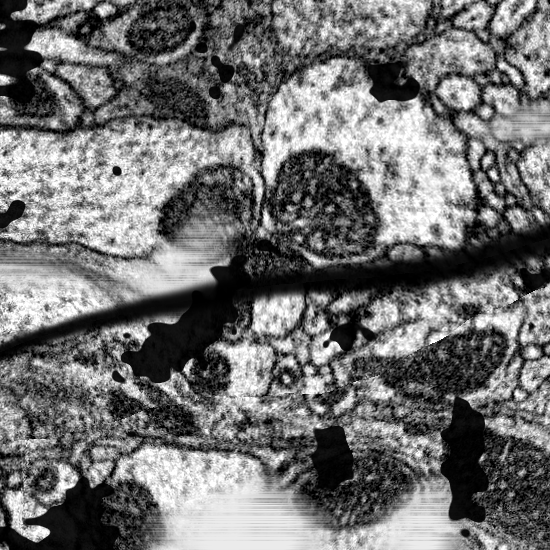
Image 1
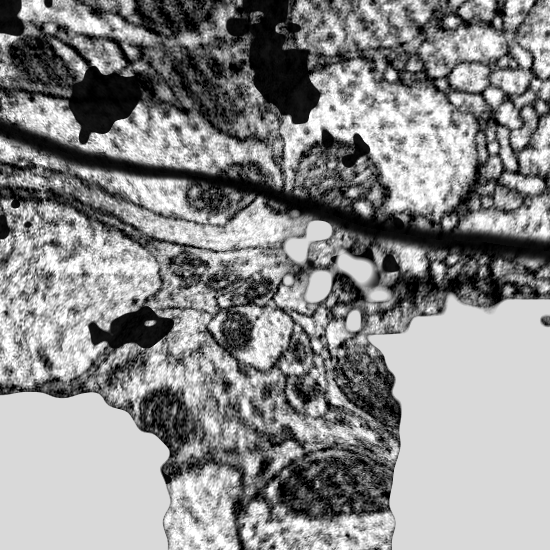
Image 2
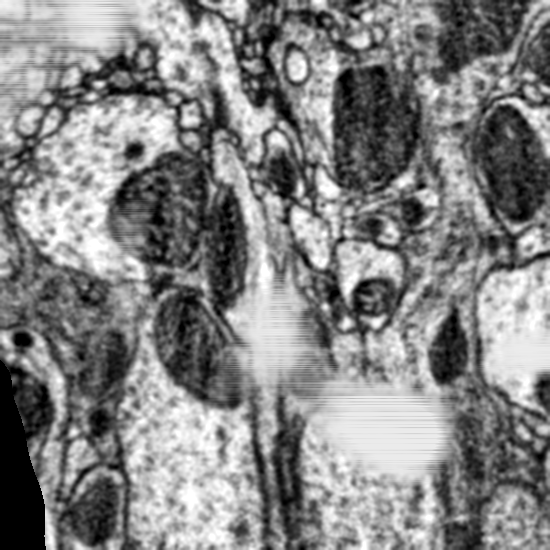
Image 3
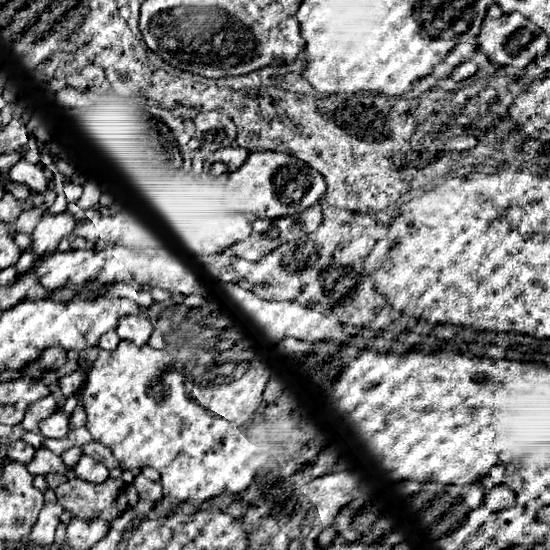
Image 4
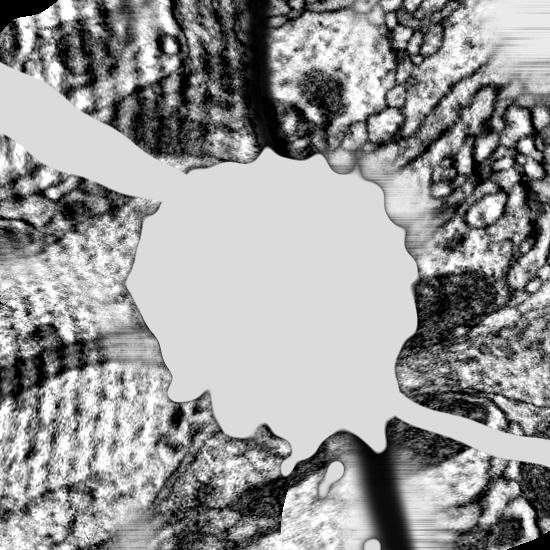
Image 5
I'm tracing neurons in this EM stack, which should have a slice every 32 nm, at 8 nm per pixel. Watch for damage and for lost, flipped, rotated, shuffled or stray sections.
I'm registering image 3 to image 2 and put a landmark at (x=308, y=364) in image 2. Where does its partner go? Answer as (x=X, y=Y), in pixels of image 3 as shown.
(x=378, y=214)

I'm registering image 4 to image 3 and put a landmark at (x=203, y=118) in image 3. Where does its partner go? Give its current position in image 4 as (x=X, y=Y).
(x=141, y=316)

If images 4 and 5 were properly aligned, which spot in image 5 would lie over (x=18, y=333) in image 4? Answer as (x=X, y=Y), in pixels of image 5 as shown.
(x=476, y=37)

